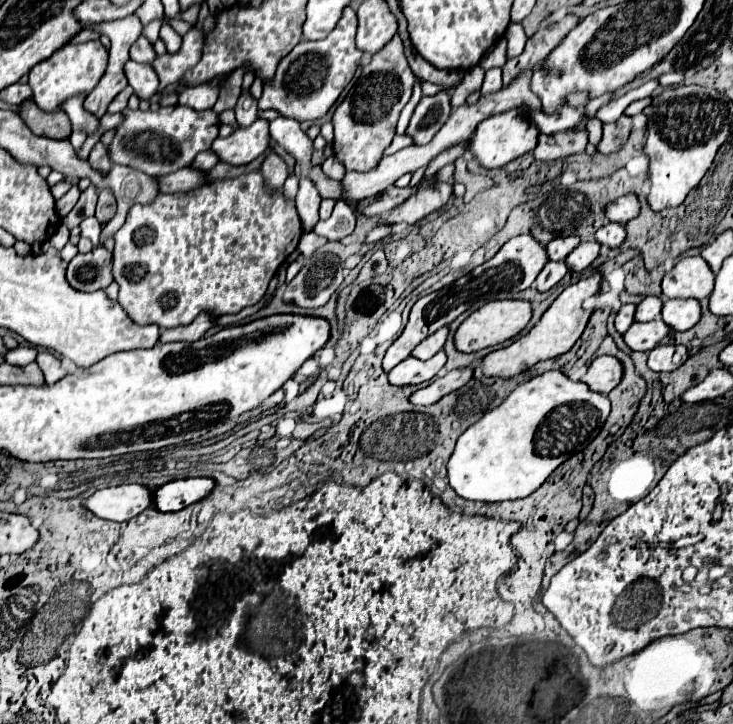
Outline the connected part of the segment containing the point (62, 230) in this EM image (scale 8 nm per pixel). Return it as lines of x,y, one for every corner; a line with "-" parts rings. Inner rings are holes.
60,224
58,229
49,240
51,247
55,248
59,253
68,243
70,238
70,231
64,224

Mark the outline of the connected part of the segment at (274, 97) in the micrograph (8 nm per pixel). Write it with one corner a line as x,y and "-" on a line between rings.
346,7
338,27
320,41
300,41
292,53
280,61
274,79
264,85
264,93
260,97
258,109
276,109
282,117
296,119
296,121
314,121
324,117
328,109
336,103
342,89
352,81
362,51
356,47
356,11

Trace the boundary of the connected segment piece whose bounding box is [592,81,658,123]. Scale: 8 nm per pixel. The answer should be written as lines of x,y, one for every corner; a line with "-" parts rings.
646,81
644,85
640,85
640,87
636,87
636,89
630,89
630,91
626,91
622,97
612,99
610,103
602,105
592,117
600,119
602,123
614,123
614,119
618,119
632,101
638,101
638,99
642,99
642,97
648,97
656,87
658,87
658,81

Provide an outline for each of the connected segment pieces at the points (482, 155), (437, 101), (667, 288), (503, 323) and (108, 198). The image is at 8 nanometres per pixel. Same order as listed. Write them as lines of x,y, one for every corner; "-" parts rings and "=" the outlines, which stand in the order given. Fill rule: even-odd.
510,109
504,113
498,113
486,121
482,121
474,133
474,137
470,139
468,149
476,155
476,159
486,167
486,169
494,169
494,167
504,167
506,163
510,163
516,157
522,157
530,151
534,151
534,147
538,145
538,127
532,123
532,119
528,119
530,115
524,109
=
446,91
434,97
422,97
406,127
406,135
412,137
414,145
430,143
434,133
438,133
442,123
450,117
450,111
450,95
=
700,255
684,257
676,267
662,277
662,295
668,299
706,299
714,287
714,273
706,267
=
490,301
484,307
480,307
478,311
474,311
454,333
454,347
460,353
474,353
486,347
494,347
500,345
512,337
516,337
526,323
532,317
532,307
528,301
=
100,189
100,195
98,195
98,207
96,207
96,219
106,225
116,213
116,199
112,195
110,189

